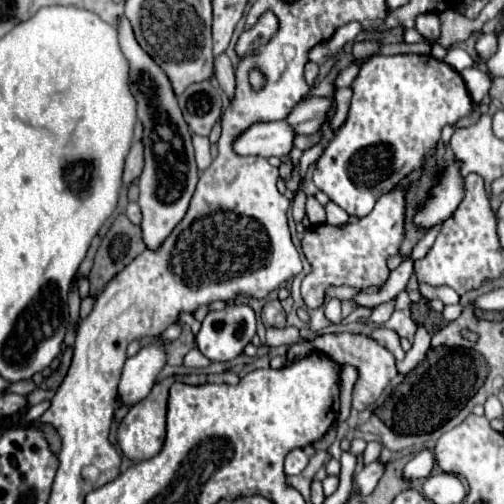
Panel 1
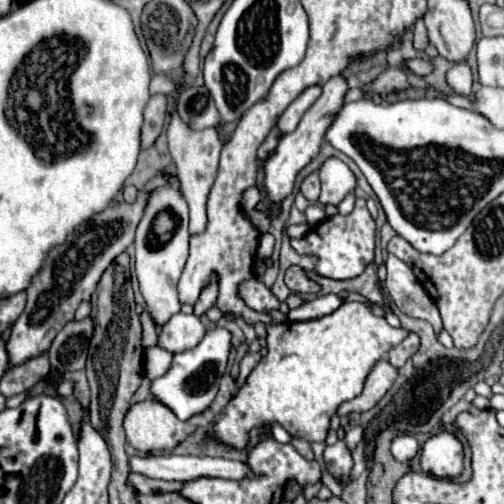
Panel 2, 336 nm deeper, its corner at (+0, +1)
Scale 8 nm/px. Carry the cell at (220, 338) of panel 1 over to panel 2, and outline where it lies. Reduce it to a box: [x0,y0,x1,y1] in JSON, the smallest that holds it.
[151,328,231,420]

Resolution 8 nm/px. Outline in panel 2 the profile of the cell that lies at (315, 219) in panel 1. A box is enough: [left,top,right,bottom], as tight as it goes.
[301,172,319,202]

